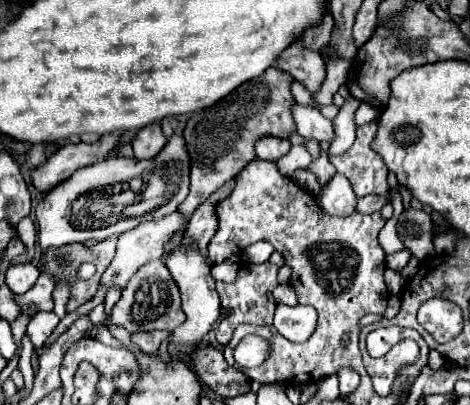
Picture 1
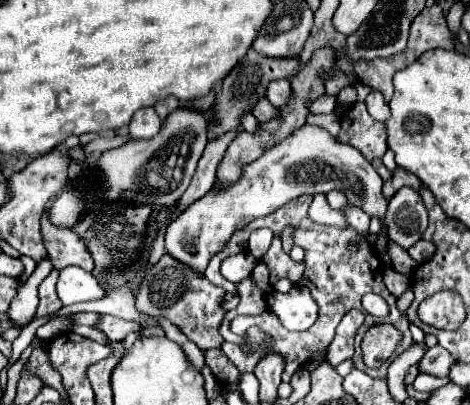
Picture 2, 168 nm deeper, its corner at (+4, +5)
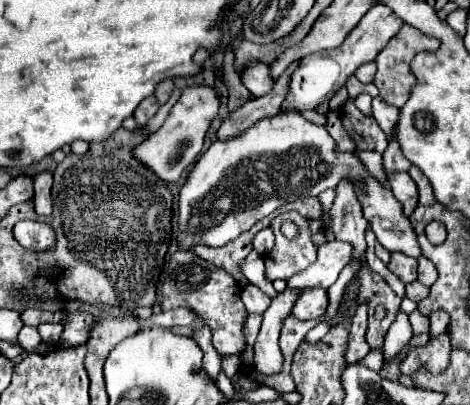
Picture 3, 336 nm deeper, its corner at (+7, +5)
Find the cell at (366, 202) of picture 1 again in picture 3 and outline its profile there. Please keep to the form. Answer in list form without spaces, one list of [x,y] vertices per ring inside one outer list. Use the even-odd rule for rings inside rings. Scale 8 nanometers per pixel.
[[[396,127],[392,129],[392,141],[388,143],[388,149],[384,151],[384,169],[386,171],[408,171],[410,169],[410,161],[402,155],[400,143],[396,139]]]

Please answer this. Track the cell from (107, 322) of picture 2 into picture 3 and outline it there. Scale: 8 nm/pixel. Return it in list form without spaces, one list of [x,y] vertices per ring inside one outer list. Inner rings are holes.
[[[68,313],[58,345],[62,345],[62,347],[84,345],[88,341],[88,331],[92,331],[92,315]]]

